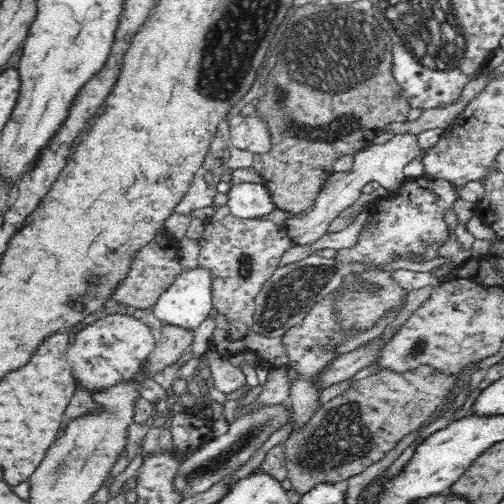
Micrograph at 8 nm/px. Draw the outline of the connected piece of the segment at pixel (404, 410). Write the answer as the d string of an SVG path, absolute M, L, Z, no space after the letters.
M418 366L416 370L396 374L391 370L354 381L341 395L318 407L314 416L298 430L293 430L283 442L286 481L289 492L302 496L320 484L345 485L345 481L360 474L370 465L378 462L396 446L396 443L422 424L428 424L432 412L445 403L452 384L458 374L438 374L436 367Z

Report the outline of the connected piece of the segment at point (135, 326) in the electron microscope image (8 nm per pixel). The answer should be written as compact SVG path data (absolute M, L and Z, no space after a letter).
M119 313L100 315L79 331L67 350L67 361L75 380L86 391L108 391L110 386L130 382L154 350L157 334L146 323Z

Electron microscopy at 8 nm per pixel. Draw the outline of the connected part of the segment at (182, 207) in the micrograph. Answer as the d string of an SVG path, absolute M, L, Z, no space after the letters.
M195 175L189 186L186 195L176 206L175 212L183 215L190 214L198 208L213 208L214 213L204 221L204 230L199 238L199 253L197 257L197 268L208 271L211 282L211 297L214 310L216 310L215 324L210 338L208 349L217 352L219 356L228 359L236 352L253 352L259 363L263 363L268 369L289 367L290 357L286 353L286 347L282 343L282 337L270 338L263 337L256 333L253 328L254 297L261 289L262 283L266 282L272 273L281 263L283 254L286 254L295 244L292 237L288 234L286 224L278 225L266 219L246 219L236 218L229 209L229 206L216 206L214 197L218 194L217 183L210 183L205 177Z

